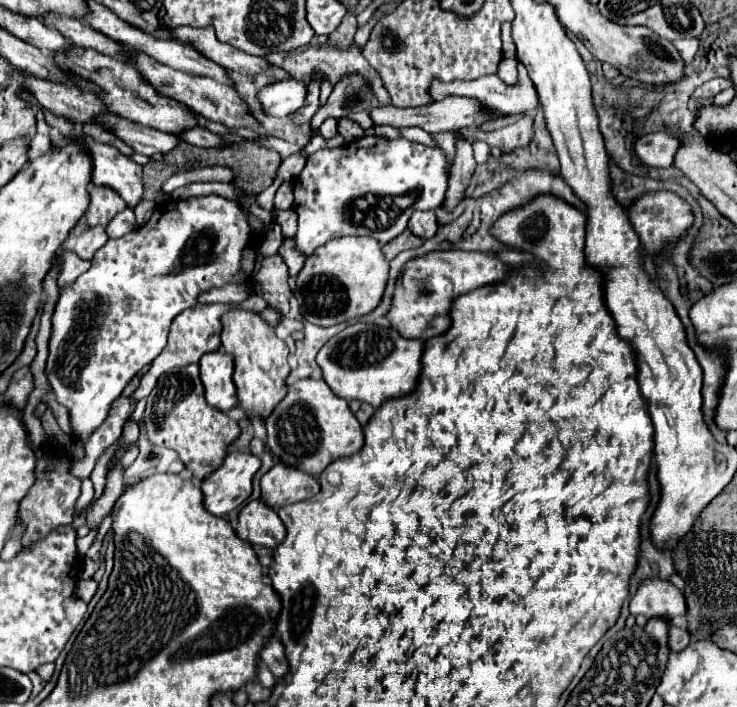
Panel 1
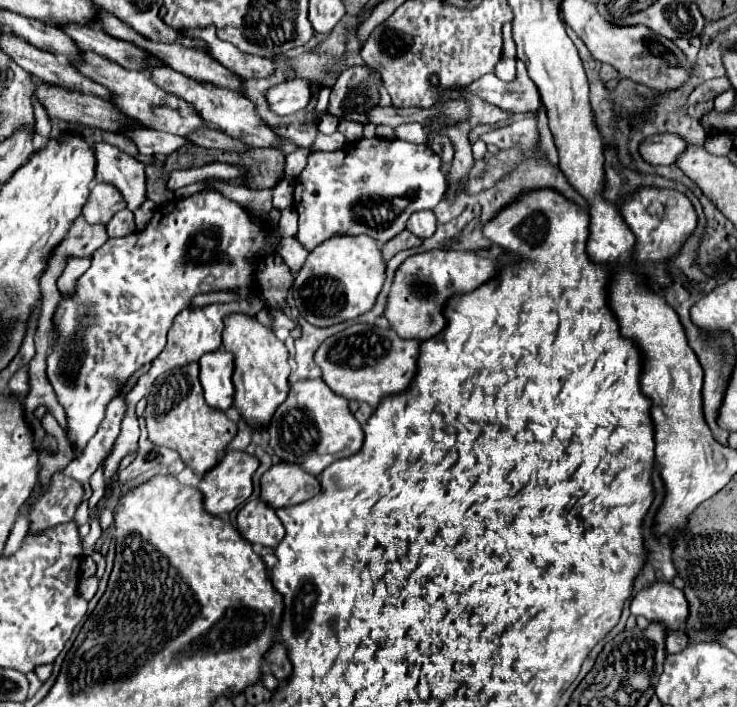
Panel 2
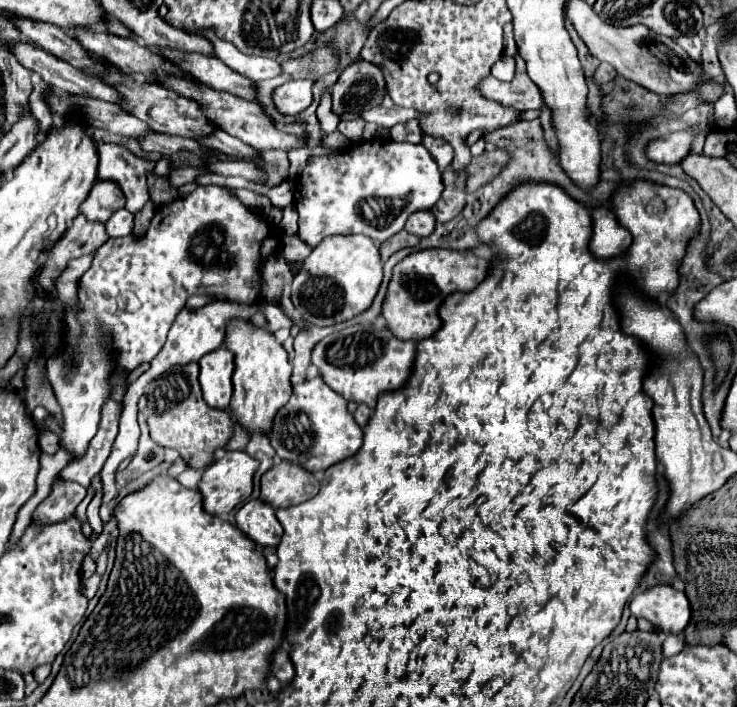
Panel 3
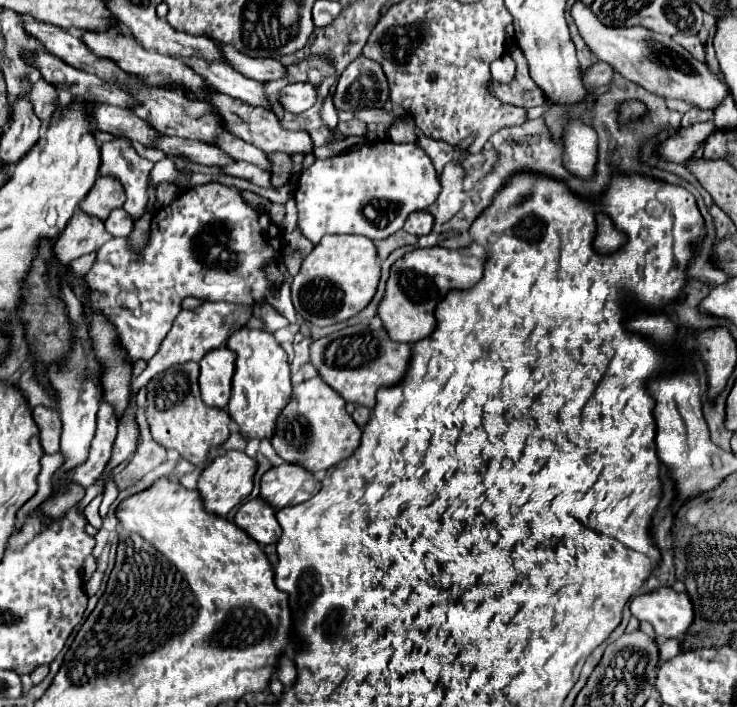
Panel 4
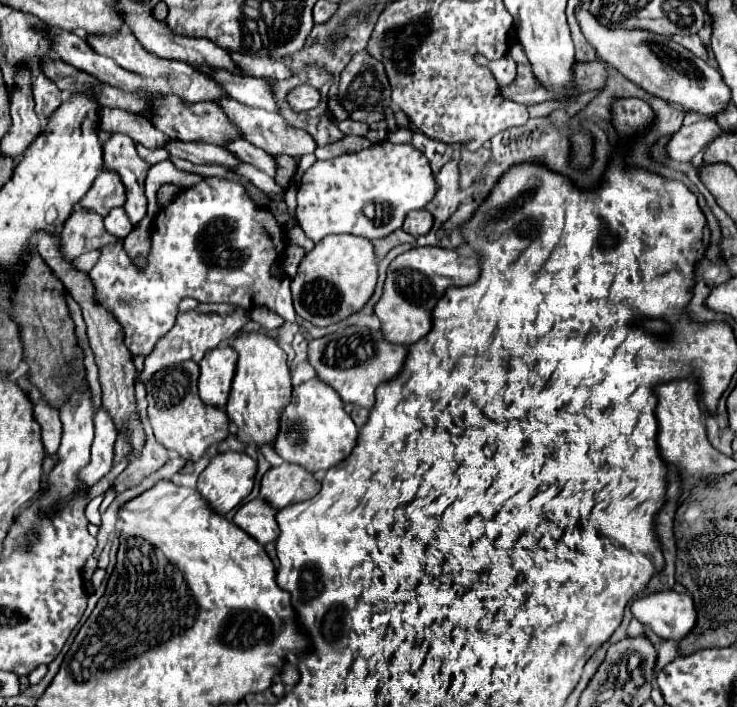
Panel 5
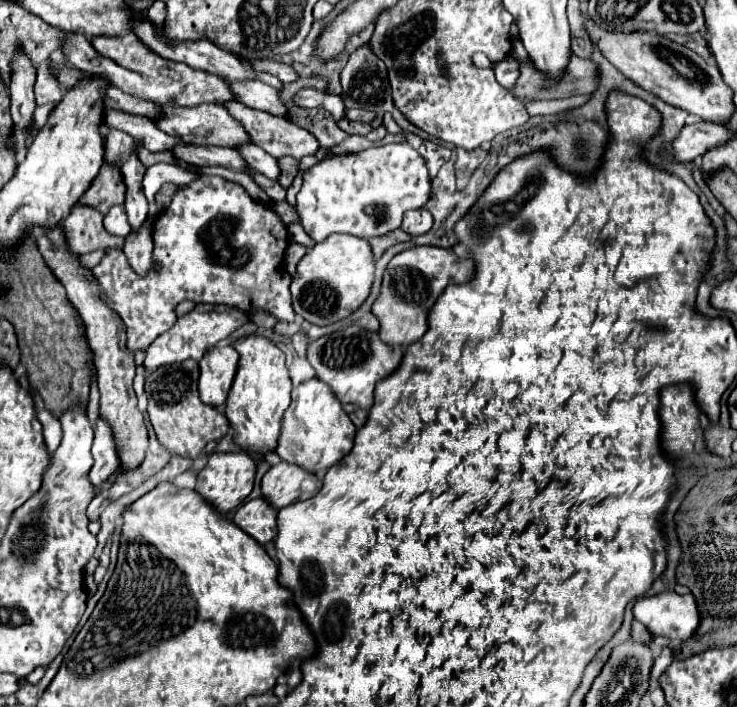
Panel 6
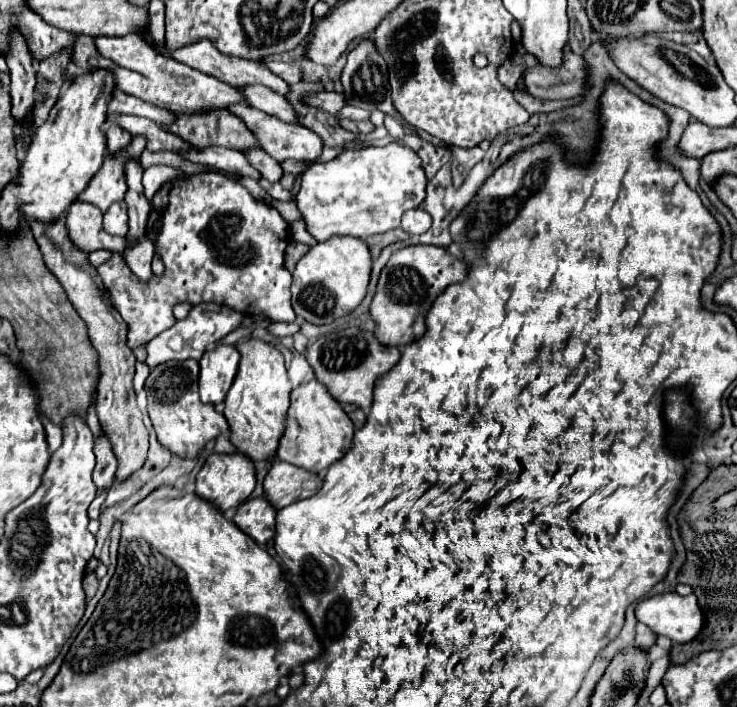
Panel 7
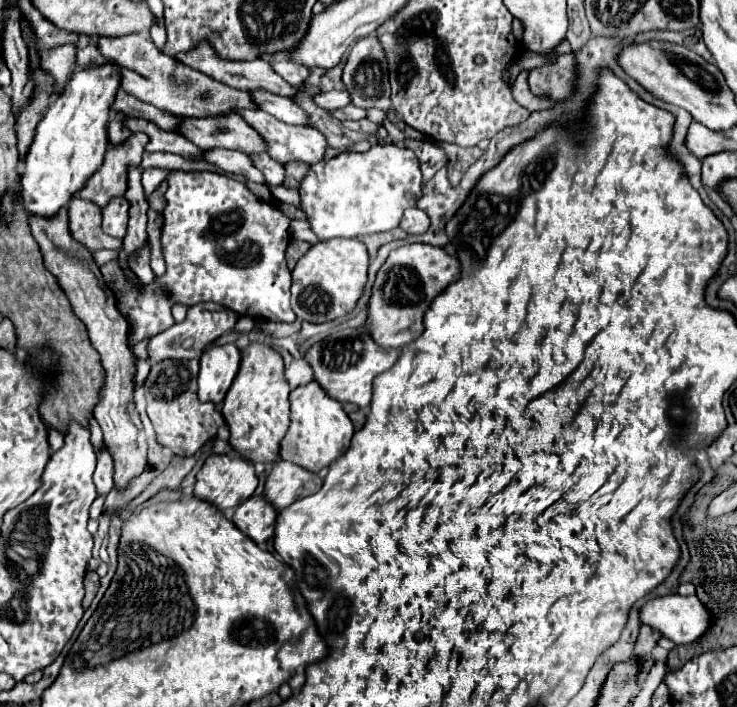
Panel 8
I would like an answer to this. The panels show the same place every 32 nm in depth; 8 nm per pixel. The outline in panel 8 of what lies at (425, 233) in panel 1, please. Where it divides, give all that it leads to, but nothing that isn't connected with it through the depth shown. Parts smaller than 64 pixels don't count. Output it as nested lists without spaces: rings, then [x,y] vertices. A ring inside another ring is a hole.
[[[408,208],[408,212],[404,212],[404,216],[402,216],[400,228],[406,234],[424,234],[430,228],[430,218],[420,208]]]

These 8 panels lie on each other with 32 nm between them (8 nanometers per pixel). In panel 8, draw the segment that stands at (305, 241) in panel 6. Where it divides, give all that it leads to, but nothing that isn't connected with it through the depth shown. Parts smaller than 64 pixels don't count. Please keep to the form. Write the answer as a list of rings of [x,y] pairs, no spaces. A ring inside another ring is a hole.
[[[292,220],[292,236],[298,238],[298,240],[306,240],[310,244],[316,244],[318,238],[314,236],[314,232],[308,228],[308,222],[306,220]]]

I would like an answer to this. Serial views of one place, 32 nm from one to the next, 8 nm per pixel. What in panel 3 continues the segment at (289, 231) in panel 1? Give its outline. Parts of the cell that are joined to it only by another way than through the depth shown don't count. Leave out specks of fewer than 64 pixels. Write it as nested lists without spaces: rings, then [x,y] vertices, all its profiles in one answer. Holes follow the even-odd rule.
[[[288,206],[286,210],[282,210],[280,230],[284,234],[296,234],[296,230],[298,230],[298,216],[296,216],[296,208],[294,206]]]

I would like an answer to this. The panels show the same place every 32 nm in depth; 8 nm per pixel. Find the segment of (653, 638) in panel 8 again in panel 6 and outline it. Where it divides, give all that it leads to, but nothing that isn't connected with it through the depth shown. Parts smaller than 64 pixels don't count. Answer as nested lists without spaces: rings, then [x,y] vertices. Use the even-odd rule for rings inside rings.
[[[634,620],[632,622],[632,628],[630,628],[630,634],[632,634],[632,638],[636,638],[636,640],[640,640],[640,642],[650,642],[652,640],[652,636],[650,636],[650,632],[644,628],[644,624],[640,624],[638,620]]]

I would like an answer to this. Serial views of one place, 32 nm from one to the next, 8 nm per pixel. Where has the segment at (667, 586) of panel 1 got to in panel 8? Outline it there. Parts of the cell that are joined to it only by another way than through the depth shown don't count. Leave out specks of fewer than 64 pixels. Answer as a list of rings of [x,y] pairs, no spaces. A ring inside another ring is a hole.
[[[668,594],[662,598],[652,598],[640,608],[640,622],[658,630],[662,636],[670,638],[674,644],[692,644],[696,642],[712,624],[708,610],[700,604],[696,596]]]

